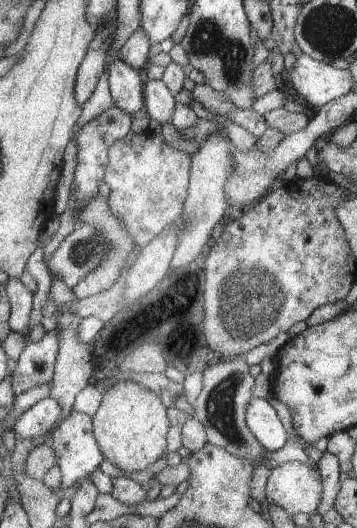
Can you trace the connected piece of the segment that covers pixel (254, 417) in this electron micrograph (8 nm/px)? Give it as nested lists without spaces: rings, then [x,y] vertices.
[[[252,397],[247,410],[247,425],[267,451],[274,452],[288,444],[290,436],[280,420],[276,408],[268,400]]]

